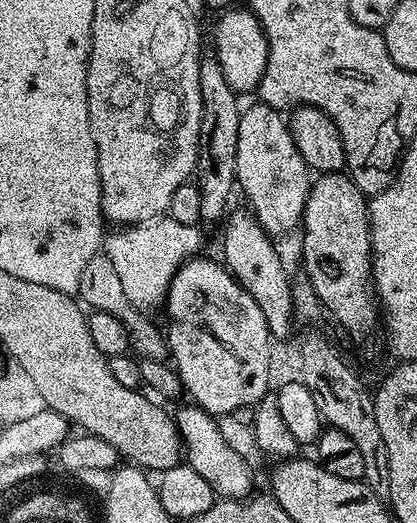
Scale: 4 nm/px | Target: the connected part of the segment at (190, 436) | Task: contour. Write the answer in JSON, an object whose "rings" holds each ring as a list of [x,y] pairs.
{"rings":[[[186,403],[179,410],[174,410],[173,418],[176,430],[179,433],[182,452],[185,454],[186,464],[193,467],[193,471],[197,471],[197,475],[201,475],[201,479],[205,479],[205,483],[209,483],[213,487],[216,498],[226,499],[229,501],[241,501],[244,497],[252,496],[253,489],[251,484],[254,483],[255,477],[251,474],[251,465],[223,438],[223,433],[219,430],[219,425],[214,416],[206,413],[200,405],[194,403]]]}

